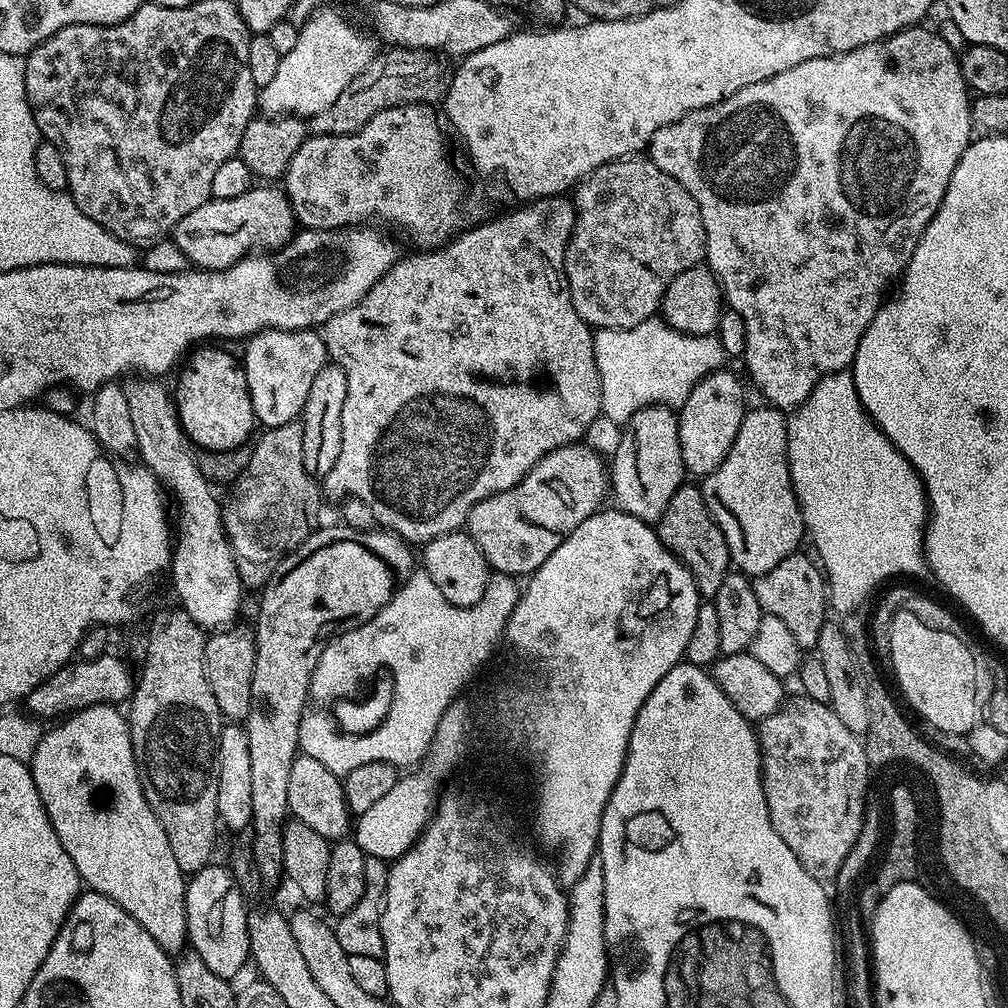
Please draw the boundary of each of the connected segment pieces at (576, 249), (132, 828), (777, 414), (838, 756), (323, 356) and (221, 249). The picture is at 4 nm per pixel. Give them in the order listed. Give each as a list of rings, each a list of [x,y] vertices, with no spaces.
[[[625,158],[598,166],[576,185],[574,203],[576,221],[564,255],[564,273],[574,310],[593,329],[633,328],[653,319],[670,282],[705,259],[706,234],[698,202],[670,174],[662,174],[652,160]]]
[[[95,704],[52,727],[56,726],[41,735],[30,767],[62,850],[70,854],[81,881],[122,906],[164,952],[185,951],[186,873],[174,859],[162,822],[146,802],[125,713],[111,704]]]
[[[749,407],[745,411],[742,426],[738,426],[738,438],[734,438],[734,446],[730,446],[730,454],[722,458],[722,466],[718,466],[718,470],[702,480],[704,501],[714,522],[718,522],[718,530],[722,530],[722,538],[726,538],[732,564],[749,578],[774,570],[782,558],[792,555],[801,547],[800,539],[803,541],[806,536],[804,519],[788,469],[788,421],[781,409],[763,407]]]
[[[796,694],[793,700],[792,697],[785,699],[777,712],[759,721],[758,735],[760,737],[760,761],[762,762],[762,770],[764,771],[766,806],[770,810],[770,822],[774,826],[774,830],[778,830],[782,842],[786,842],[786,846],[790,846],[790,850],[794,850],[798,862],[802,862],[802,866],[815,880],[821,882],[829,882],[828,880],[831,880],[831,882],[835,881],[839,871],[842,870],[843,862],[845,862],[847,855],[850,854],[851,848],[857,842],[859,832],[863,826],[870,771],[867,764],[867,754],[864,753],[861,737],[855,736],[853,732],[846,730],[846,726],[842,726],[842,722],[838,719],[838,714],[834,714],[832,707],[822,702],[814,702],[809,696],[803,694]]]
[[[266,328],[257,332],[244,346],[242,363],[257,421],[264,424],[265,429],[270,429],[297,419],[303,413],[306,394],[310,394],[314,377],[330,360],[323,335],[307,328],[300,328],[297,332]]]
[[[253,186],[246,194],[238,194],[238,198],[211,199],[198,210],[190,210],[182,222],[172,227],[170,238],[186,254],[189,265],[217,272],[237,264],[253,250],[280,248],[292,239],[297,228],[292,204],[279,187]]]

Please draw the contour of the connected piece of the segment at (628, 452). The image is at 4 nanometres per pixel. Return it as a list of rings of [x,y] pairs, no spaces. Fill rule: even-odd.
[[[662,404],[638,410],[623,425],[622,442],[618,442],[618,450],[610,456],[610,496],[616,499],[615,507],[619,511],[645,522],[659,520],[666,510],[666,502],[674,498],[686,480],[679,429],[677,413]]]

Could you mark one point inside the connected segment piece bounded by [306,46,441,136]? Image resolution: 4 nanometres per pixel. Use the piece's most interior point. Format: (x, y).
(400, 76)

